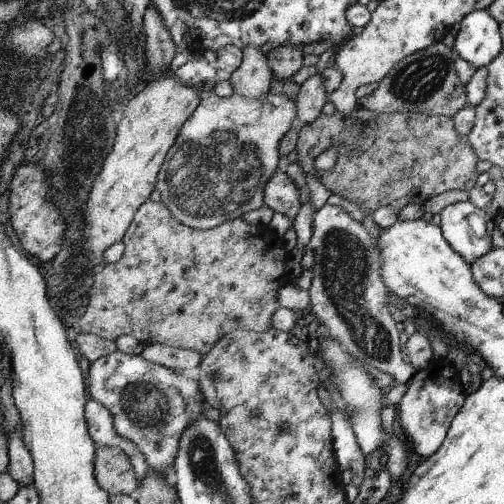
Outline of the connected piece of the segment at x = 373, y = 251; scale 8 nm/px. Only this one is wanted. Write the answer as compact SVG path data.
M325 204L313 214L313 233L304 246L304 252L313 252L315 258L313 279L308 290L308 311L315 314L321 324L328 328L329 336L337 338L341 346L358 362L388 373L398 383L407 384L418 370L402 358L396 321L390 316L386 302L388 290L380 274L383 254L366 228L353 220L341 207Z

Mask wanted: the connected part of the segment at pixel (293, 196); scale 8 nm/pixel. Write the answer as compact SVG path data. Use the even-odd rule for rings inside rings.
M278 168L266 186L265 206L274 213L284 214L286 218L290 219L290 222L294 222L301 210L299 196L297 184L290 178L289 174Z

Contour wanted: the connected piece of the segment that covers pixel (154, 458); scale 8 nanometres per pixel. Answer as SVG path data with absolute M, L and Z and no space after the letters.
M119 350L91 363L88 374L90 396L111 412L116 432L138 447L150 471L165 478L180 450L185 430L203 414L200 383L177 370L150 362L142 355Z

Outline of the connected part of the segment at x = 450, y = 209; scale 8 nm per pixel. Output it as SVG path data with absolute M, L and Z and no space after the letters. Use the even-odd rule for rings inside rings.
M470 201L447 206L441 213L441 230L458 254L469 264L488 254L492 246L493 217Z

